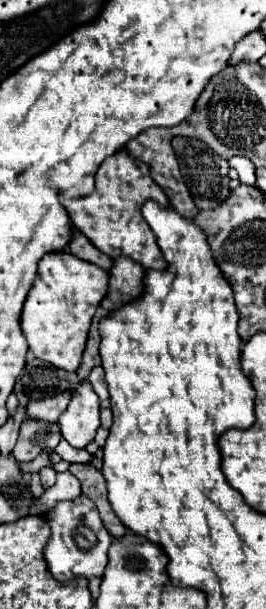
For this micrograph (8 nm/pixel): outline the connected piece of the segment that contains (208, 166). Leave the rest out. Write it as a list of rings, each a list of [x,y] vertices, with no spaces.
[[[175,137],[173,139],[173,147],[177,153],[177,161],[181,167],[181,175],[197,203],[199,209],[213,209],[217,207],[217,203],[225,201],[229,195],[229,165],[225,159],[221,159],[219,155],[215,155],[209,147],[205,147],[205,143],[197,141],[197,139],[187,139],[187,137]]]

